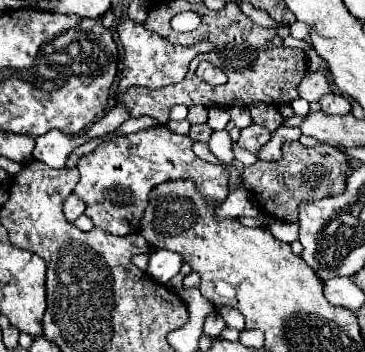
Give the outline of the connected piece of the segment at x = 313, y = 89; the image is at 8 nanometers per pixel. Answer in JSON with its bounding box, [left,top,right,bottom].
[298,72,332,102]

